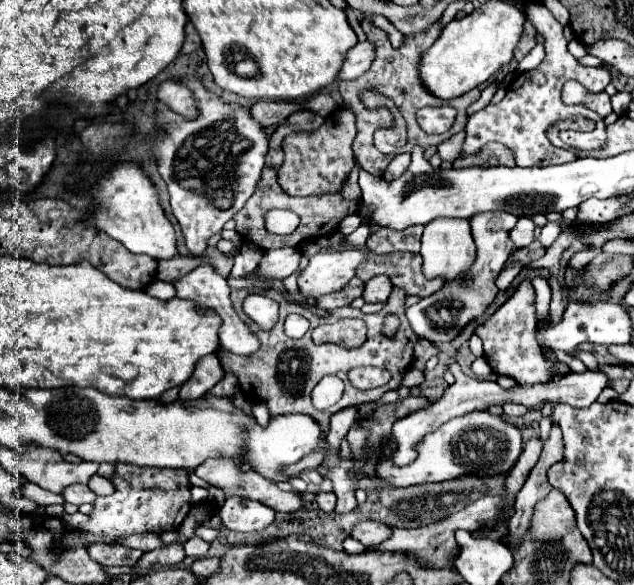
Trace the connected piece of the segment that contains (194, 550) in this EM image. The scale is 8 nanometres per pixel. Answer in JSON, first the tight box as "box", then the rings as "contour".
{"box":[184,537,208,557],"contour":[[[190,537],[186,543],[184,543],[184,551],[188,557],[202,557],[206,551],[208,551],[208,543],[202,541],[200,537]]]}

